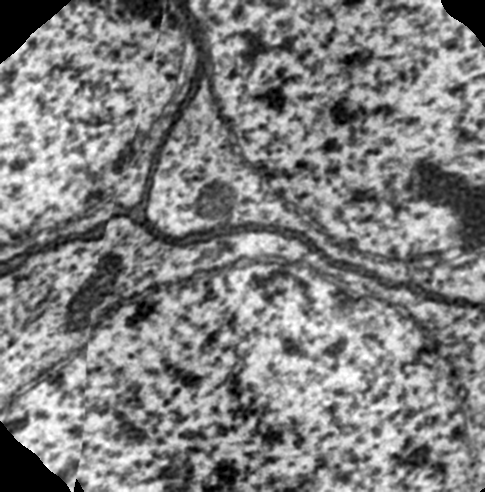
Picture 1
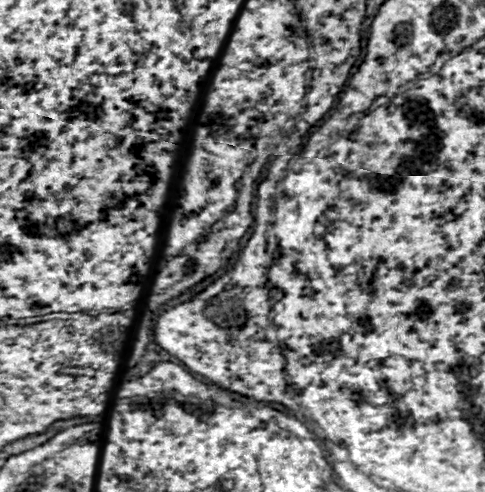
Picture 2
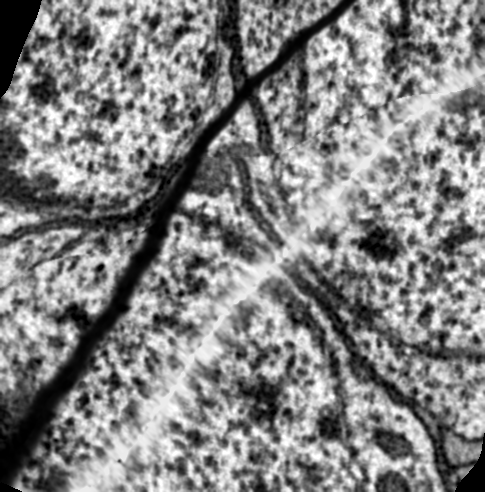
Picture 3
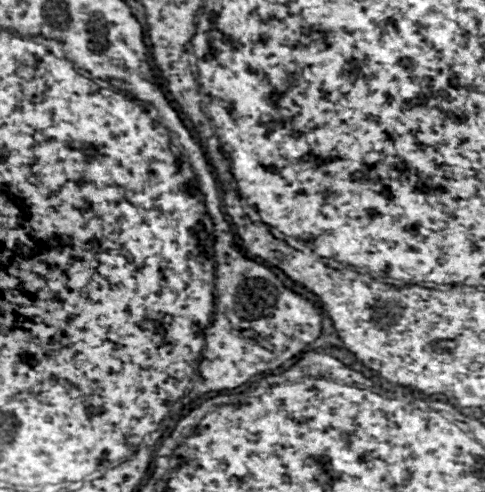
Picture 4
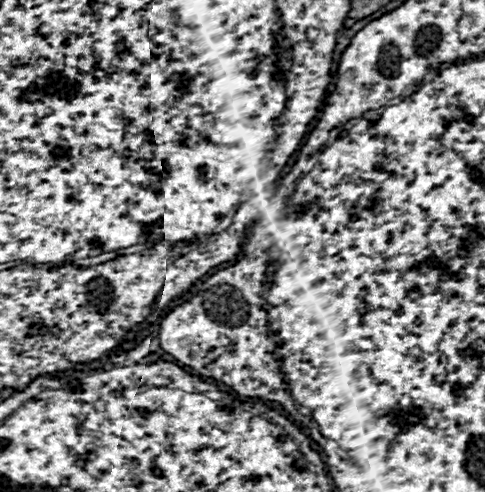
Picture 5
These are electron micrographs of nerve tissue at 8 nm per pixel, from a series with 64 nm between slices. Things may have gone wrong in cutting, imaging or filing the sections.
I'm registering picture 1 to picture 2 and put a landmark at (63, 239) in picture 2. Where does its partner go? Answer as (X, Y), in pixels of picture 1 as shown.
(129, 388)

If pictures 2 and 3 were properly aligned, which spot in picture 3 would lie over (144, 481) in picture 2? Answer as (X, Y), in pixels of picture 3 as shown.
(142, 43)

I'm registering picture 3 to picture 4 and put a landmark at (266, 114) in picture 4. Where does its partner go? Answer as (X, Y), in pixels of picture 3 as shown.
(370, 250)

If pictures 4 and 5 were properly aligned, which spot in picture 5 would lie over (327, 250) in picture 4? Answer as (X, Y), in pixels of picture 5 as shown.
(156, 227)

